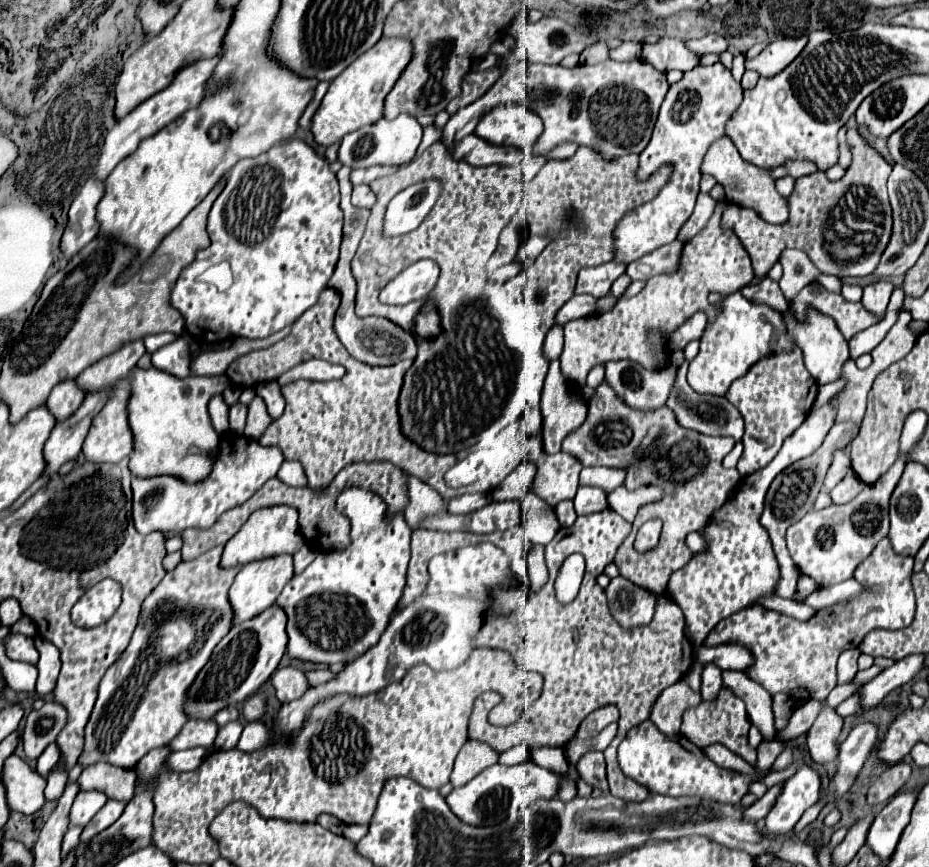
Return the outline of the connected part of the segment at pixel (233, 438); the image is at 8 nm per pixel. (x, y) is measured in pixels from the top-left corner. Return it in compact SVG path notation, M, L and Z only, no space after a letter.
M227 432L219 440L219 456L213 462L211 474L201 482L185 482L175 476L133 478L133 522L137 532L175 532L187 528L211 528L217 518L249 500L283 464L283 454L275 446L263 448L257 440L249 440L235 432Z

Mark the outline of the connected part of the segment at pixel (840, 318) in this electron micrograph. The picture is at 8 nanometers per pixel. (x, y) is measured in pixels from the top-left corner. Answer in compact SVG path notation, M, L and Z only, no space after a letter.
M805 286L795 296L795 300L791 304L801 320L805 318L807 306L813 306L819 312L831 316L847 340L851 340L857 332L861 332L861 330L865 330L881 320L881 318L869 314L859 302L847 302L847 300L843 300L843 296L831 294L825 288Z

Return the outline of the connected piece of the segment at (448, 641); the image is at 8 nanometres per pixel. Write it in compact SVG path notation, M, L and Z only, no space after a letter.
M481 542L435 556L429 562L429 574L431 580L423 596L393 614L383 636L373 648L367 650L367 654L345 664L345 668L337 672L329 682L311 686L301 698L281 704L277 714L271 718L271 726L279 732L295 732L303 728L315 704L321 704L323 700L329 700L337 694L349 694L357 698L379 692L393 680L401 680L417 664L427 664L433 670L457 668L459 664L463 664L463 660L467 660L473 650L471 640L481 626L481 616L491 604L491 590L499 586L509 586L513 580L507 566L507 556L495 544Z

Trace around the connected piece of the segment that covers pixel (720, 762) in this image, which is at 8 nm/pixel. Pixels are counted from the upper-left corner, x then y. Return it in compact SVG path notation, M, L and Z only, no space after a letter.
M720 743L712 744L704 749L705 754L718 766L734 769L751 776L757 775L757 769L748 764L737 754L731 752Z

